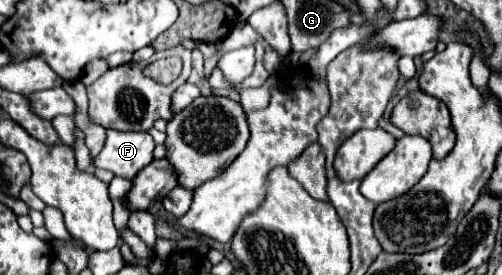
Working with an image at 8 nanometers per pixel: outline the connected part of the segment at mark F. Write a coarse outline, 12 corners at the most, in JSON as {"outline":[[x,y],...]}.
{"outline":[[107,129],[95,163],[133,179],[153,161],[145,131]]}

